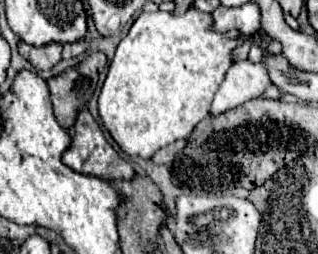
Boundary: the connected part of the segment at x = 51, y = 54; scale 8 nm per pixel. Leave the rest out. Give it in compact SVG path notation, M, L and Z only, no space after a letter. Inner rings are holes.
M19 42L19 54L41 70L55 66L61 58L61 50L63 46L59 42L51 42L49 46L29 46L27 42Z

